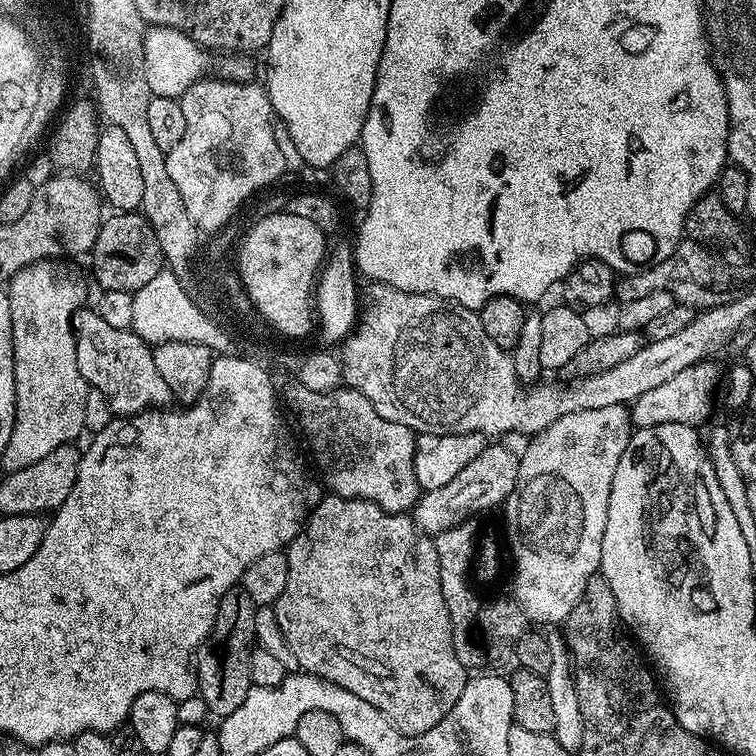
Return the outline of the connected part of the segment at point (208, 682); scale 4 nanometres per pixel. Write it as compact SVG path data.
M242 587L231 588L222 594L216 611L216 621L212 627L210 642L200 645L194 656L194 671L198 685L198 695L206 702L213 717L223 718L234 714L246 694L254 687L250 678L250 658L256 644L254 618L257 605L250 602L250 594Z

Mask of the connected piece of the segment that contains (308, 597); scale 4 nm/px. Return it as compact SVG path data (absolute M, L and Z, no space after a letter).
M331 494L325 495L325 500L311 509L310 515L304 522L300 533L286 545L288 569L286 570L286 590L276 600L274 605L278 626L290 646L290 650L296 659L297 669L309 672L312 676L321 676L331 684L337 684L342 690L350 690L350 694L358 694L362 702L370 702L387 720L400 731L403 736L421 736L426 734L462 698L462 690L468 685L470 679L469 669L458 662L458 654L454 654L452 645L452 623L450 614L446 610L446 598L442 598L442 582L438 578L438 550L433 537L427 532L421 532L416 527L411 515L403 512L387 512L374 502L355 500L354 498L342 498Z

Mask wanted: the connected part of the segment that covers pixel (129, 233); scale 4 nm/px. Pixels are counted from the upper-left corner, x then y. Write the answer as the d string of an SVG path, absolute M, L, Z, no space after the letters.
M117 211L103 221L98 230L98 238L90 253L92 260L92 276L96 279L97 289L126 290L137 292L146 282L151 282L156 275L165 271L166 261L162 254L162 246L158 246L158 238L154 238L154 230L143 212Z

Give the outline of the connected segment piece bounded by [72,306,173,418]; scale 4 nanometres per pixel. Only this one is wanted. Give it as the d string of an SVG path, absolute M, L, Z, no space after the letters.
M81 306L72 315L72 329L76 335L78 370L82 370L82 378L86 378L89 388L96 388L106 398L106 402L110 402L112 411L117 417L136 416L140 412L149 411L153 406L167 405L173 399L170 386L166 386L162 374L158 374L158 370L154 370L152 348L135 332L127 328L114 330L114 326L110 326L108 323L102 322L102 318L98 318L96 309L92 306Z

